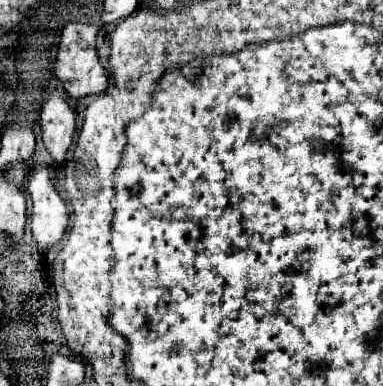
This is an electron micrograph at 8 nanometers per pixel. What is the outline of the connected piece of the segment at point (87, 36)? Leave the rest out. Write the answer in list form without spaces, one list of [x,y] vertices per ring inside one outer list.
[[[66,24],[62,30],[58,56],[56,56],[56,78],[64,86],[66,94],[72,98],[84,98],[88,94],[98,94],[108,88],[108,72],[100,64],[96,54],[96,24]]]

